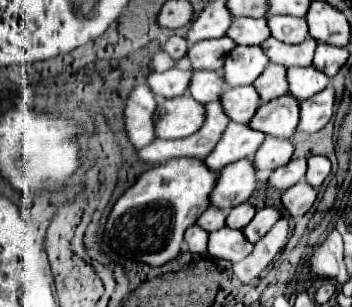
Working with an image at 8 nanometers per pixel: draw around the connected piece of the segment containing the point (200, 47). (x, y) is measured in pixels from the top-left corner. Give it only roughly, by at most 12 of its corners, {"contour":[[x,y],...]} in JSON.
{"contour":[[232,38],[196,42],[188,50],[192,70],[222,70]]}

